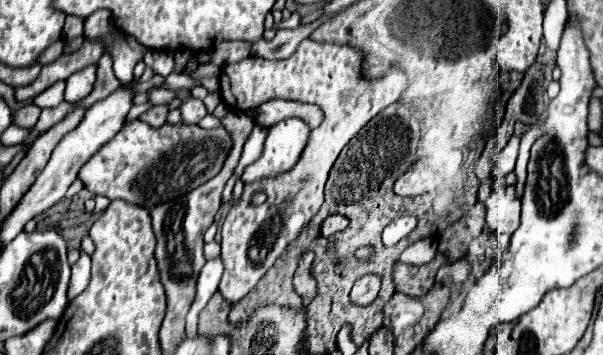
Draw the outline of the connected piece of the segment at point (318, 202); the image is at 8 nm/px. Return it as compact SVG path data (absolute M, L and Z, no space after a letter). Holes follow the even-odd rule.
M306 38L288 60L262 60L250 56L222 68L220 94L230 108L254 108L254 102L284 98L316 104L324 112L322 124L310 132L298 162L280 176L244 184L240 200L232 204L222 224L224 274L218 290L230 304L244 298L256 286L260 276L272 268L284 248L296 240L304 224L308 224L320 210L324 202L324 184L340 150L408 88L408 76L398 66L392 66L382 78L364 78L362 62L364 54L354 46L338 46ZM258 190L264 190L268 200L262 206L250 208L250 196Z

